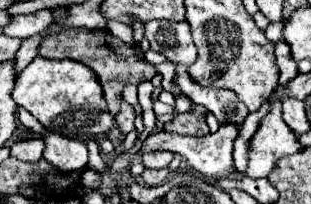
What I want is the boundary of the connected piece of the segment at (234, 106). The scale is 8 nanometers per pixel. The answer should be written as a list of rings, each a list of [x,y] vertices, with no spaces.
[[[175,66],[175,78],[179,92],[189,96],[195,104],[201,104],[209,114],[213,114],[219,124],[235,124],[241,130],[245,116],[249,114],[247,106],[243,106],[237,94],[229,90],[201,90],[201,86],[193,86],[193,80],[183,70],[183,66]]]

